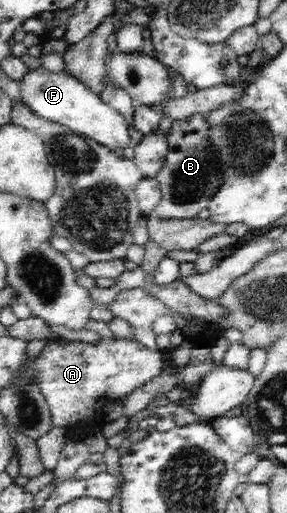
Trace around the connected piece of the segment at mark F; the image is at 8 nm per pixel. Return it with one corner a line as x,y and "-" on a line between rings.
42,67
30,70
21,78
19,84
23,99
21,103
24,103
33,115
56,122
72,130
73,133
91,138
112,150
126,149
132,143
131,125
128,124
124,115
117,112
111,105
104,103
99,94
90,91
79,79
68,75
65,71
50,72

